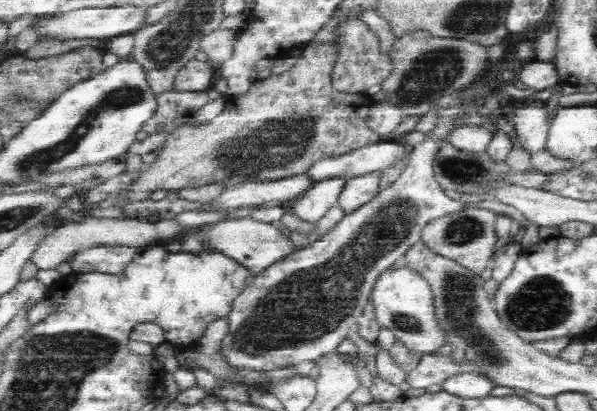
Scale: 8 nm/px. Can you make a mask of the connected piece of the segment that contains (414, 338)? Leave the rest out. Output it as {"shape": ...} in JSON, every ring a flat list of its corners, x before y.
{"shape":[[410,265,388,268,373,284,369,304,374,308,375,320,384,330,392,330,397,342,409,349,422,352,422,356,443,344,441,332,434,320,433,294,424,275]]}

